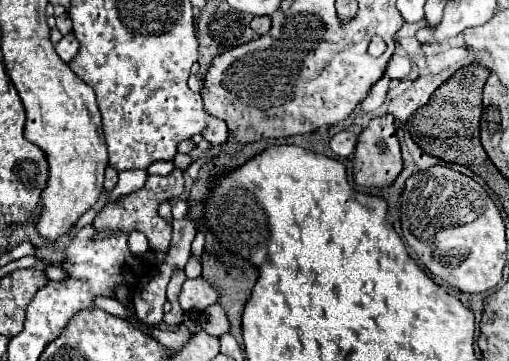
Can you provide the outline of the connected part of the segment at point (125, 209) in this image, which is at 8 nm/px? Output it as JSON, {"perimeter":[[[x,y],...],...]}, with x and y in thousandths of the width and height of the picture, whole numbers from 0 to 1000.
{"perimeter":[[[344,465],[332,488],[293,488],[281,521],[210,565],[183,609],[183,626],[191,632],[191,643],[246,643],[246,648],[253,648],[257,637],[273,637],[289,654],[301,698],[324,698],[336,670],[336,620],[312,598],[308,576],[320,554],[356,543],[356,532],[360,532],[360,476],[352,465]]]}

